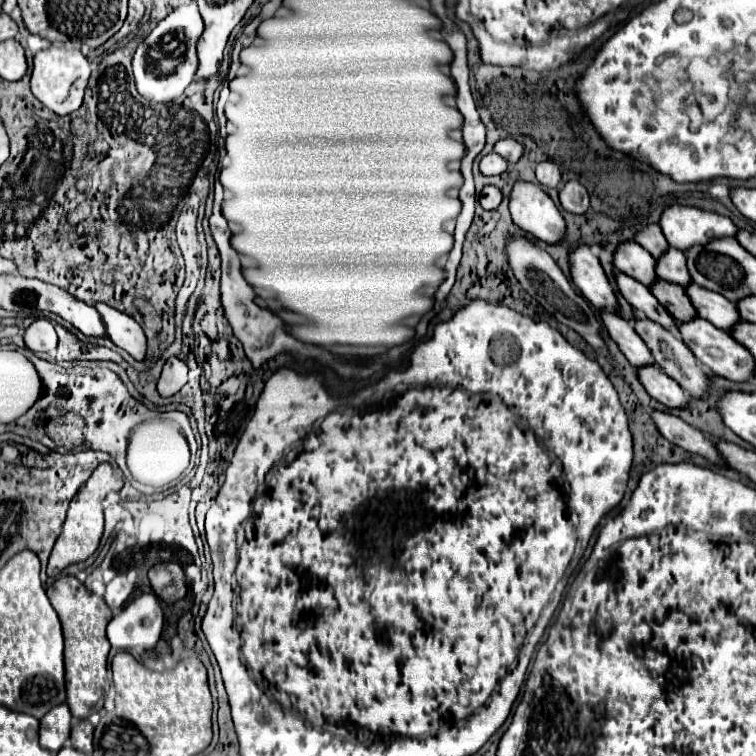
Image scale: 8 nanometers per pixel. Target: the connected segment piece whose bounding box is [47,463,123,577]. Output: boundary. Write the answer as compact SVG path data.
M101 463L93 471L89 481L79 489L79 493L73 497L73 501L69 505L67 519L63 523L63 531L57 537L57 543L55 543L51 557L49 557L49 565L47 565L49 577L59 575L65 567L69 567L73 563L85 561L87 557L91 557L97 551L101 535L103 535L103 505L101 503L109 491L119 491L121 487L123 487L123 479L113 473L113 467L109 463Z

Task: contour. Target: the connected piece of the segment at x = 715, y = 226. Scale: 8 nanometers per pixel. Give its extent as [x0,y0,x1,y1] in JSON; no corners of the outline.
[661,205,737,251]

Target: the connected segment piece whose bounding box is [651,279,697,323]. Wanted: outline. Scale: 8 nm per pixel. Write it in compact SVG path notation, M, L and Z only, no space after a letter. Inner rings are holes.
M659 279L659 281L651 287L651 293L659 299L659 303L661 303L679 323L691 321L691 319L697 317L695 307L691 307L691 301L689 301L689 297L687 297L687 293L685 293L683 287Z

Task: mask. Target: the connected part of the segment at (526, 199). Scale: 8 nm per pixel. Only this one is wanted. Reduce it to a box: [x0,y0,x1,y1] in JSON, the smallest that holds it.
[511,181,565,245]

